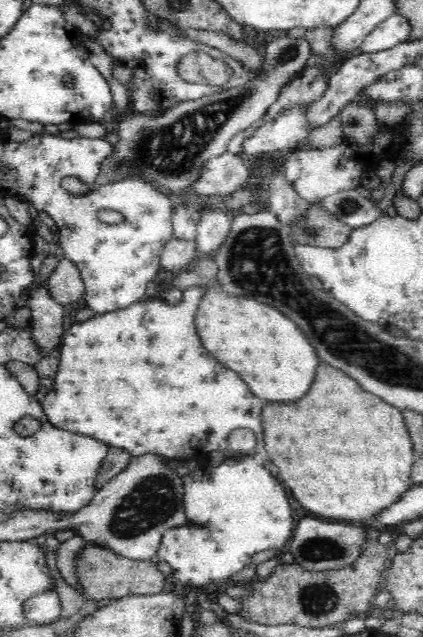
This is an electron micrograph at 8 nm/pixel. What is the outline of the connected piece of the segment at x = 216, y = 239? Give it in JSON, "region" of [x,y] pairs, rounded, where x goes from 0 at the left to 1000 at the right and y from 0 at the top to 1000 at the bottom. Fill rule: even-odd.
{"region":[[[487,327],[475,339],[473,349],[466,352],[466,380],[463,407],[485,405],[496,396],[508,396],[515,388],[539,374],[544,361],[551,356],[548,334],[530,331],[530,328]]]}

